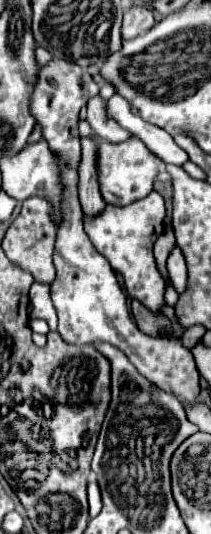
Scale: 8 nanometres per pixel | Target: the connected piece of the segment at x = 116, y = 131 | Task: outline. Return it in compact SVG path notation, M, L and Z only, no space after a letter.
M100 95L90 99L90 103L88 103L88 123L94 131L94 135L98 135L100 139L104 139L108 143L122 143L132 137L126 129L122 129L118 123L114 123L110 117L106 117L106 103L104 103L104 99L100 99Z

